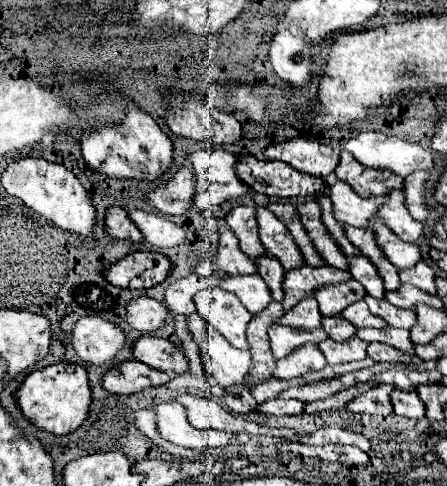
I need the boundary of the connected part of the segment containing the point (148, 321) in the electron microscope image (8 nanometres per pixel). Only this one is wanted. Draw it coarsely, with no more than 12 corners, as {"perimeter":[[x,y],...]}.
{"perimeter":[[140,296],[126,304],[126,322],[140,332],[164,324],[166,308]]}

